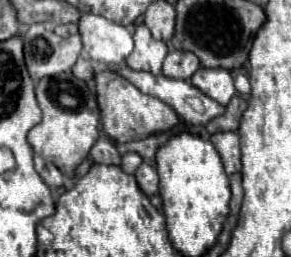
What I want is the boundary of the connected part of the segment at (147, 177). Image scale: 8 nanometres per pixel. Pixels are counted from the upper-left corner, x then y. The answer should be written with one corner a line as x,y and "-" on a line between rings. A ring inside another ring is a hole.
141,163
141,167
135,171
135,179
137,179
139,189
141,189
147,197
151,197
151,195
155,195
155,193
159,191
157,171
155,171
151,165
147,165
147,163

